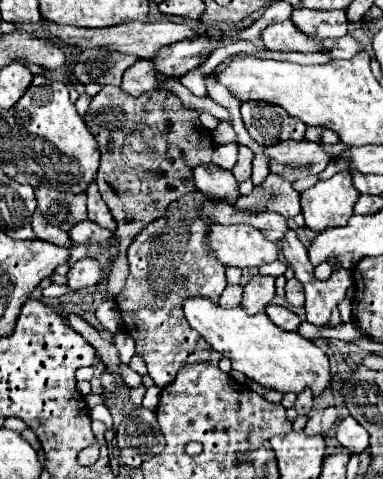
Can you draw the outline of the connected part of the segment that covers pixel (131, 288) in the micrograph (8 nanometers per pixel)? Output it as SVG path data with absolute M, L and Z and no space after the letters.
M193 192L191 196L185 196L181 200L177 200L177 204L171 204L167 210L167 216L161 220L151 222L129 246L129 280L125 282L123 292L115 298L117 308L121 312L123 324L121 330L125 334L129 334L135 340L135 354L141 356L149 368L149 376L155 380L155 384L159 388L165 388L167 384L171 384L177 376L177 372L185 366L185 364L219 364L219 360L223 358L221 352L213 350L211 344L207 344L207 340L193 328L189 328L189 322L183 316L183 302L187 298L193 296L209 296L213 302L219 302L221 292L227 286L225 280L225 266L217 264L217 260L213 260L213 254L207 248L207 228L209 228L209 220L203 220L197 214L199 204L203 204L205 200L209 200L207 196L203 196L203 192Z

